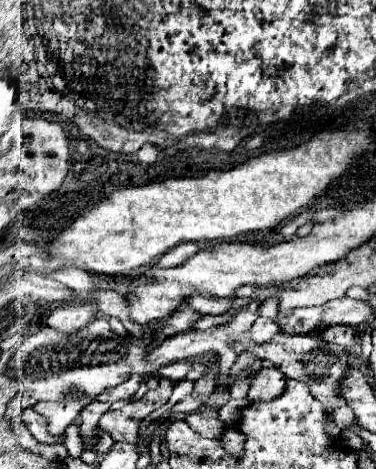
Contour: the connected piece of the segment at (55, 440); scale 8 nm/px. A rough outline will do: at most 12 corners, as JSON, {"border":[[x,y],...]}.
{"border":[[33,408],[21,414],[39,444],[63,444],[65,436],[49,432],[47,418]]}

